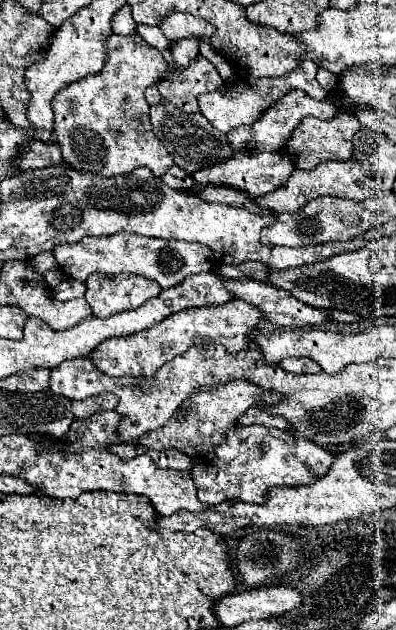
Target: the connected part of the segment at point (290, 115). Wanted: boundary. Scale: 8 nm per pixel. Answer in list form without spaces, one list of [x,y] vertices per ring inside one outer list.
[[[294,90],[294,92],[288,92],[282,100],[278,100],[278,104],[274,104],[272,108],[268,108],[264,112],[262,118],[258,118],[254,124],[250,126],[242,126],[242,128],[236,128],[234,132],[228,134],[228,140],[236,138],[236,152],[242,152],[242,154],[258,154],[258,152],[278,152],[284,144],[286,144],[286,138],[290,138],[290,134],[294,132],[294,128],[306,118],[306,116],[314,116],[314,118],[322,118],[322,120],[330,120],[334,118],[338,110],[334,108],[334,104],[326,104],[324,102],[318,102],[310,96],[306,96],[304,92],[300,90]]]

